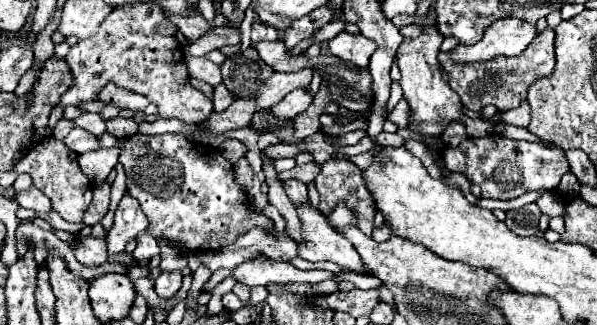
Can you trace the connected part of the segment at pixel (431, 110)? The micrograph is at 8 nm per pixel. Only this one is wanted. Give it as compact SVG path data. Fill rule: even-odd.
M419 25L423 33L415 39L403 39L403 43L397 49L397 65L401 69L401 87L403 95L411 105L411 125L409 129L419 131L429 137L441 137L443 129L451 123L461 119L465 125L469 137L481 137L494 133L495 125L487 121L475 121L461 113L461 99L459 95L449 87L449 83L441 75L441 67L437 61L439 47L443 43L443 35L439 33L437 25Z

